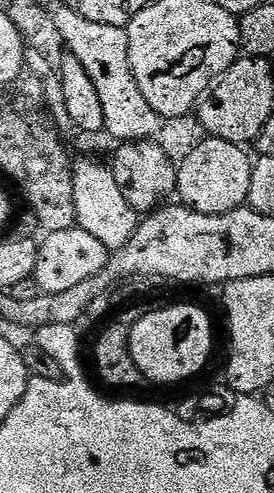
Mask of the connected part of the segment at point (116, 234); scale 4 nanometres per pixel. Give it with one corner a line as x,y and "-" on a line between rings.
77,157
73,162
72,191
74,220
85,232
102,241
105,248
116,253
129,243
137,232
140,214
123,196
115,181
115,175
110,166
105,166
91,157

